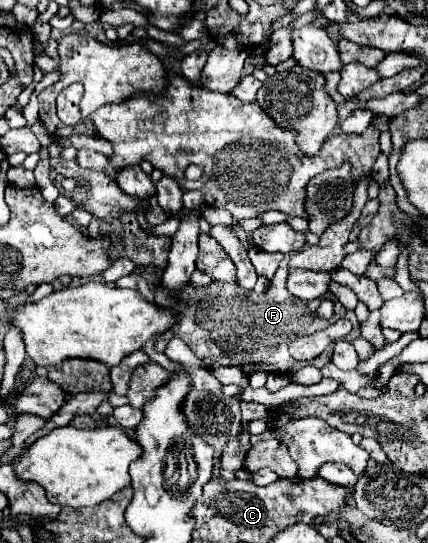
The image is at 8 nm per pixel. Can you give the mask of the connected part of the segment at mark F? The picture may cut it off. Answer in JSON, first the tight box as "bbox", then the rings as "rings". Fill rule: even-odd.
{"bbox":[155,268,345,376],"rings":[[[285,268],[277,270],[275,278],[263,294],[257,294],[253,290],[245,292],[235,282],[211,282],[207,288],[199,290],[189,284],[179,296],[173,292],[169,294],[169,290],[161,286],[161,290],[155,294],[155,302],[161,308],[171,308],[175,312],[177,322],[171,332],[185,340],[185,344],[195,352],[197,358],[201,358],[209,368],[239,366],[249,376],[259,370],[277,374],[297,372],[303,364],[289,356],[287,346],[301,332],[321,330],[335,320],[323,320],[317,314],[319,304],[327,298],[335,304],[335,316],[339,316],[339,312],[343,312],[345,308],[337,300],[333,300],[331,294],[325,294],[323,298],[317,298],[313,302],[289,294]]]}

